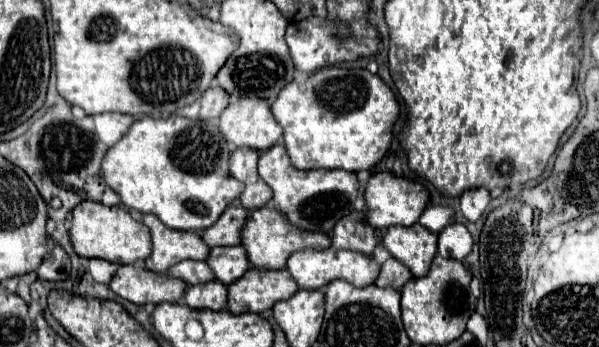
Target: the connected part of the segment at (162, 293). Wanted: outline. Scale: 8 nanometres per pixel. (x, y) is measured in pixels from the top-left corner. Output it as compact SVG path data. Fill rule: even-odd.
M120 266L108 286L118 296L134 304L180 302L186 292L184 280L176 280L168 274L148 272L142 266Z

